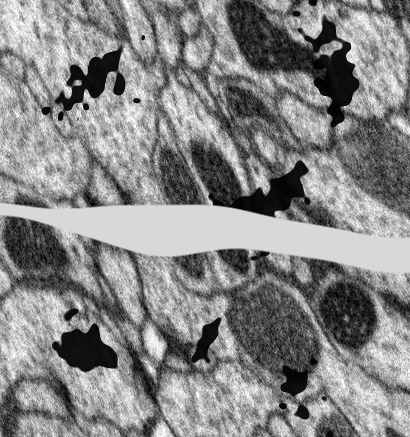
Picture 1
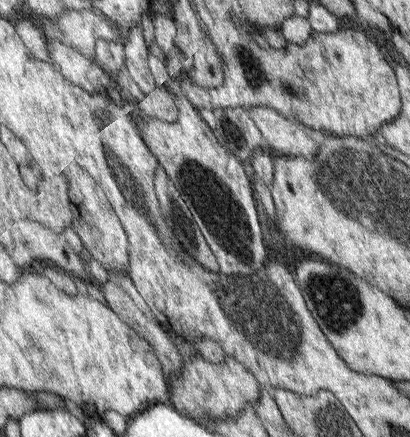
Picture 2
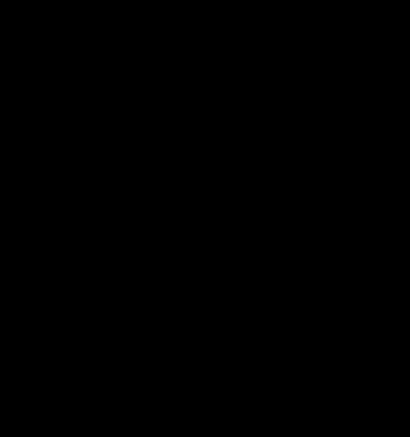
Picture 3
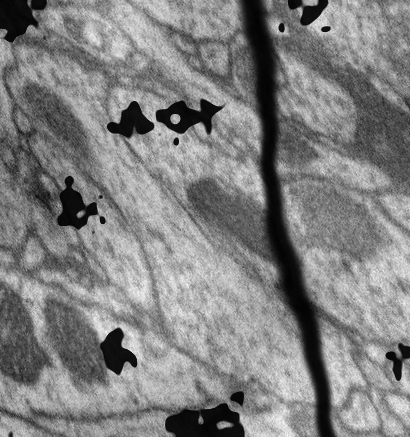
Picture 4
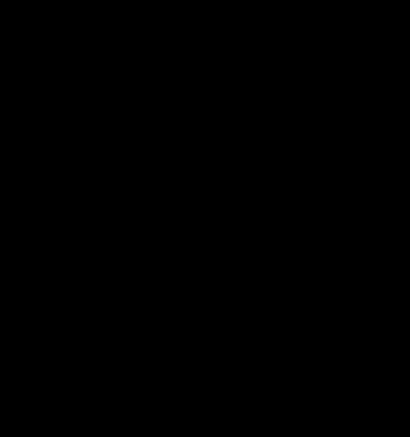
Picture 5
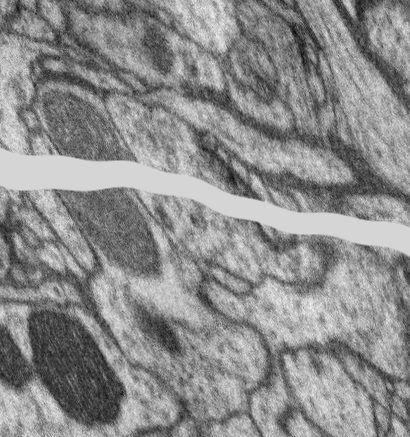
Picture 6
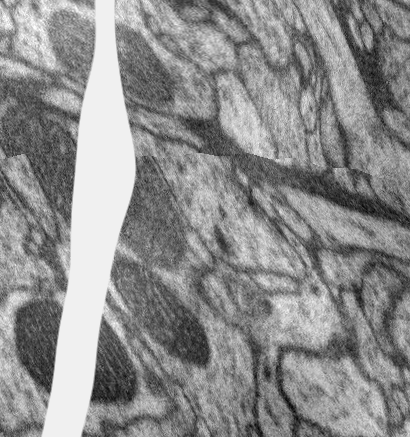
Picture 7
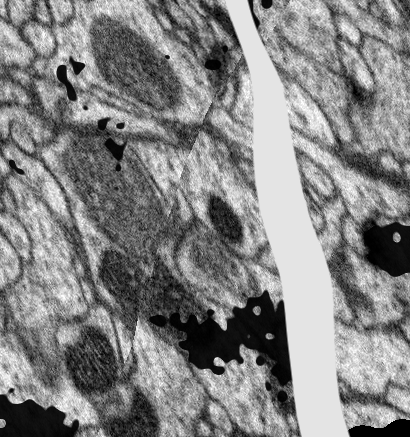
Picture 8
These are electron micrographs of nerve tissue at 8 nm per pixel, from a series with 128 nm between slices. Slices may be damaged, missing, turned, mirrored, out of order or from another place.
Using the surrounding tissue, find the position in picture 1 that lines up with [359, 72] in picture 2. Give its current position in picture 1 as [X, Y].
[370, 42]

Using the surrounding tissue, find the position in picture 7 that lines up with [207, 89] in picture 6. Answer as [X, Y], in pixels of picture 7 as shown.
[200, 106]

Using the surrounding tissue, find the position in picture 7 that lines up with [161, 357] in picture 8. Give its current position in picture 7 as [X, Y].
[165, 380]

